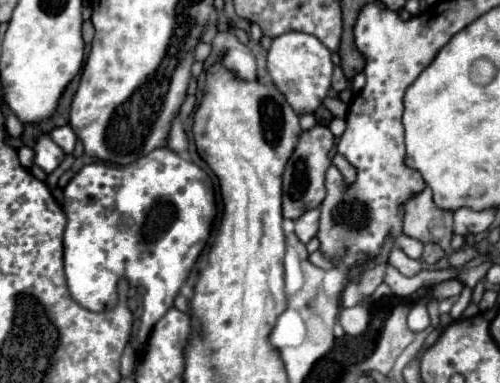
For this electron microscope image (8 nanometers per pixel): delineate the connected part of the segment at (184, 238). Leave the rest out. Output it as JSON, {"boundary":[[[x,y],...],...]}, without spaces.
{"boundary":[[[166,146],[120,168],[96,162],[84,166],[64,188],[64,212],[68,216],[64,232],[66,280],[72,298],[82,308],[92,312],[112,310],[116,306],[116,282],[120,278],[144,288],[141,325],[131,340],[134,350],[139,351],[148,341],[152,326],[174,306],[182,284],[210,238],[212,222],[216,218],[214,184],[210,176]]]}

